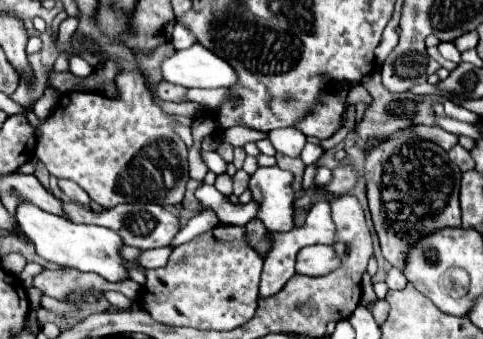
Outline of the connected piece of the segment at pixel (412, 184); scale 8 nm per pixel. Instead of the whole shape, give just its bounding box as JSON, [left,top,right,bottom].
[365,130,461,270]

